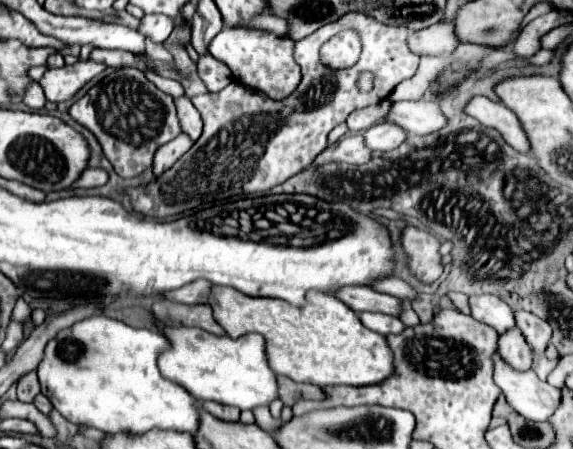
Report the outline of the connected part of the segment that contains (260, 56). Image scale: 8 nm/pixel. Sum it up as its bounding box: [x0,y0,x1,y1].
[210,28,302,102]

